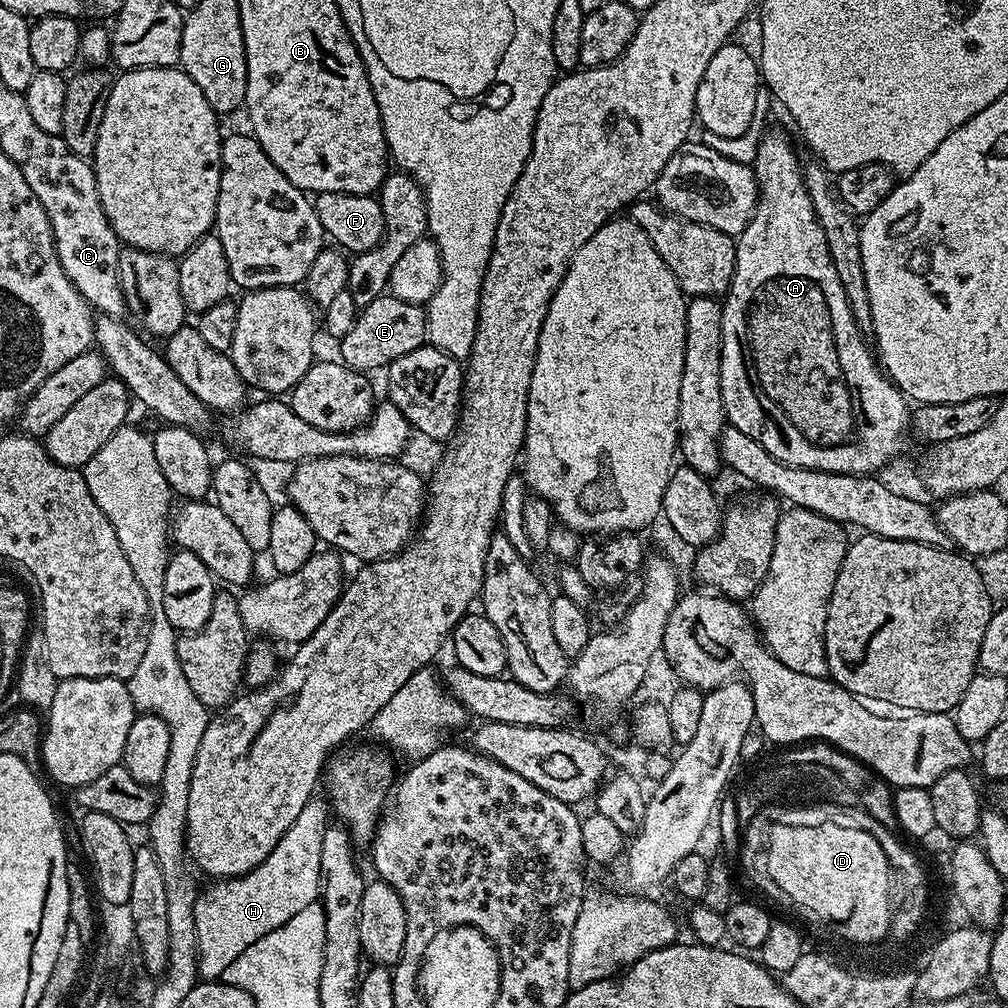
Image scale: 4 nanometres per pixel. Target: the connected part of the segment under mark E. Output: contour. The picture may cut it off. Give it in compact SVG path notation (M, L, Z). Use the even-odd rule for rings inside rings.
M391 294L374 298L370 306L357 311L354 326L350 326L345 336L339 337L339 359L355 372L368 374L371 368L384 370L398 358L419 353L416 351L425 347L428 338L425 313L421 305L404 302Z

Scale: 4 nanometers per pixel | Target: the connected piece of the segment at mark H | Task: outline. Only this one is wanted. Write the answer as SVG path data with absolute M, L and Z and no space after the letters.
M313 796L298 814L294 826L286 830L274 850L267 855L251 872L241 877L227 877L213 881L212 886L204 889L195 900L195 925L198 933L199 972L203 979L219 979L238 958L243 950L252 946L258 938L272 933L285 925L306 906L319 899L322 838L330 820L330 806L325 799Z

